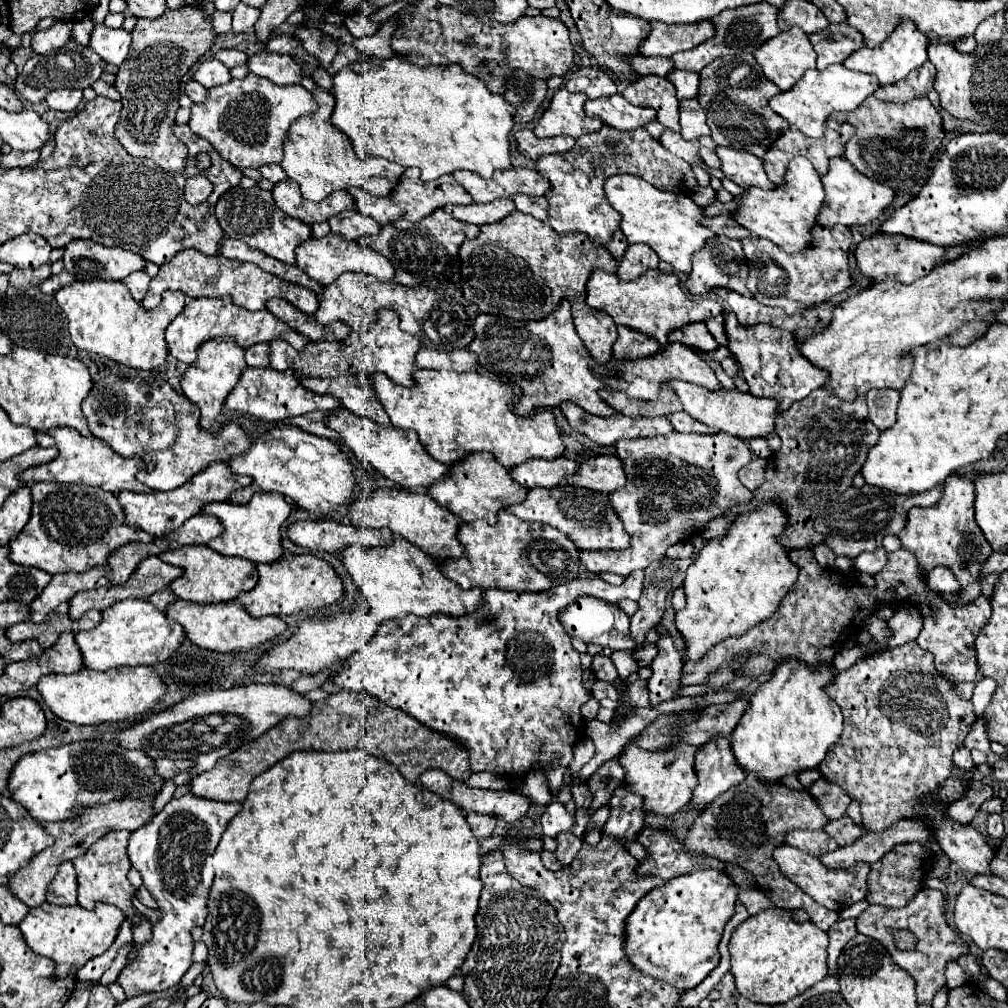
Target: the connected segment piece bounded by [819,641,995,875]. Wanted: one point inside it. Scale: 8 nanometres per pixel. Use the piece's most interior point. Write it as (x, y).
(900, 732)

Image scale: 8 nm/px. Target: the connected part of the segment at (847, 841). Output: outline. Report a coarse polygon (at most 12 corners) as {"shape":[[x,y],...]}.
{"shape":[[851,817],[829,821],[823,831],[837,845],[855,843],[863,831]]}

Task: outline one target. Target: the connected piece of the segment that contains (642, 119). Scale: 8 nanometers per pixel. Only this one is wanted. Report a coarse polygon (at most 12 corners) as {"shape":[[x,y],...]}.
{"shape":[[623,95],[585,101],[589,117],[615,129],[637,129],[655,117],[651,107]]}

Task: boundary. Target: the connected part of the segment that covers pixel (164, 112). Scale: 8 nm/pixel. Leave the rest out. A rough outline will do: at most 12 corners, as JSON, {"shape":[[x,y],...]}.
{"shape":[[199,5],[139,17],[115,137],[179,173],[183,75],[215,43]]}

